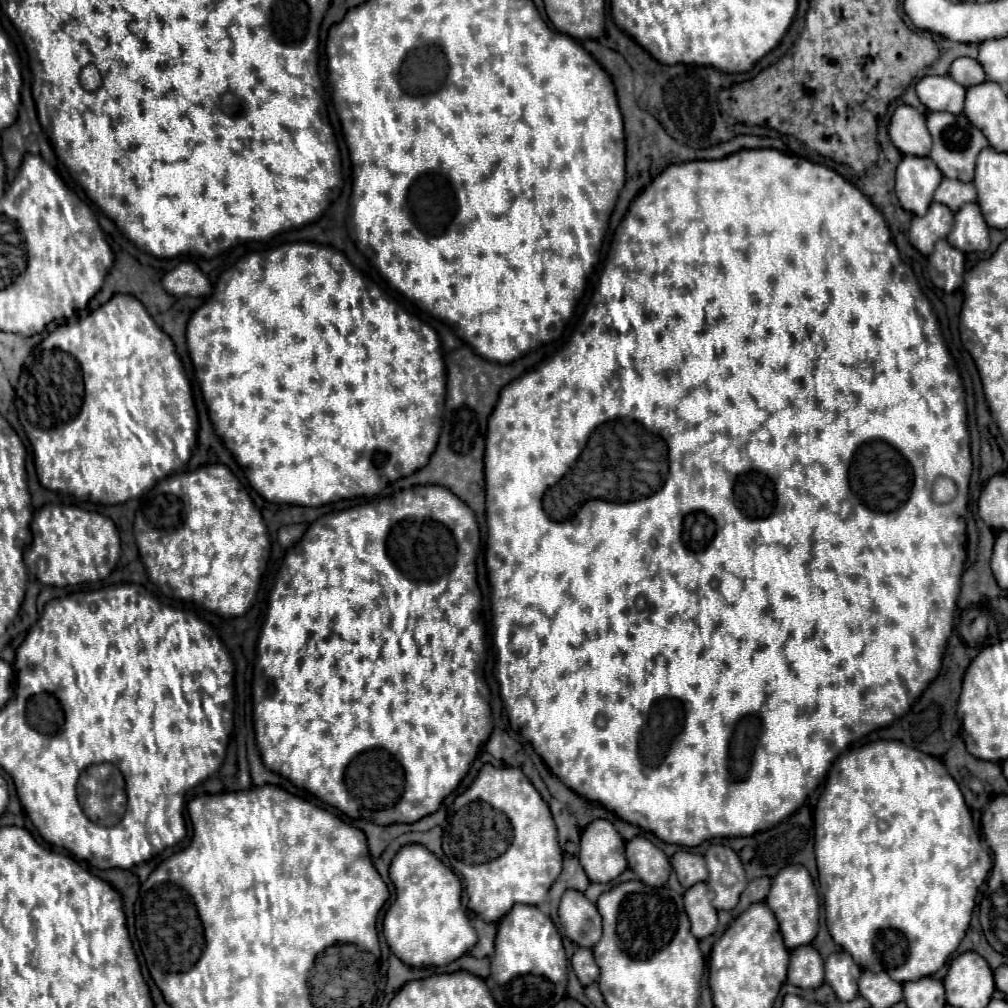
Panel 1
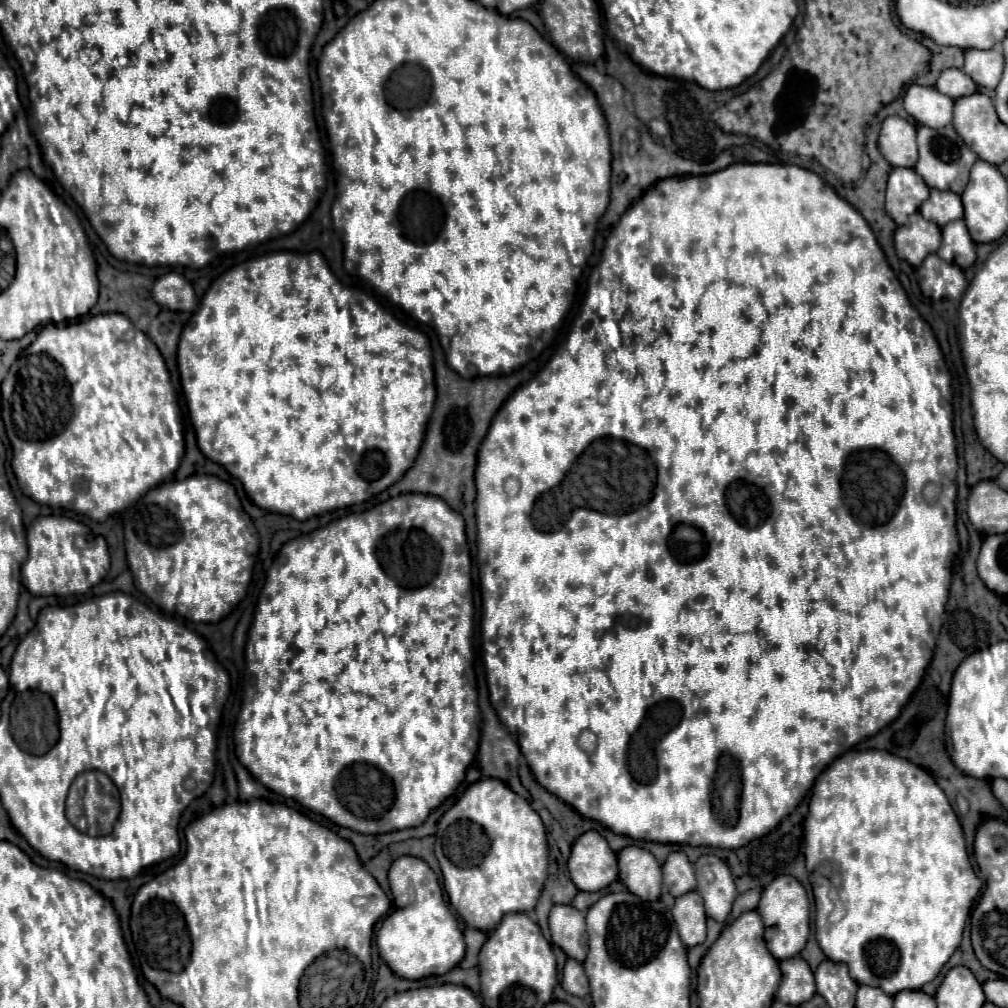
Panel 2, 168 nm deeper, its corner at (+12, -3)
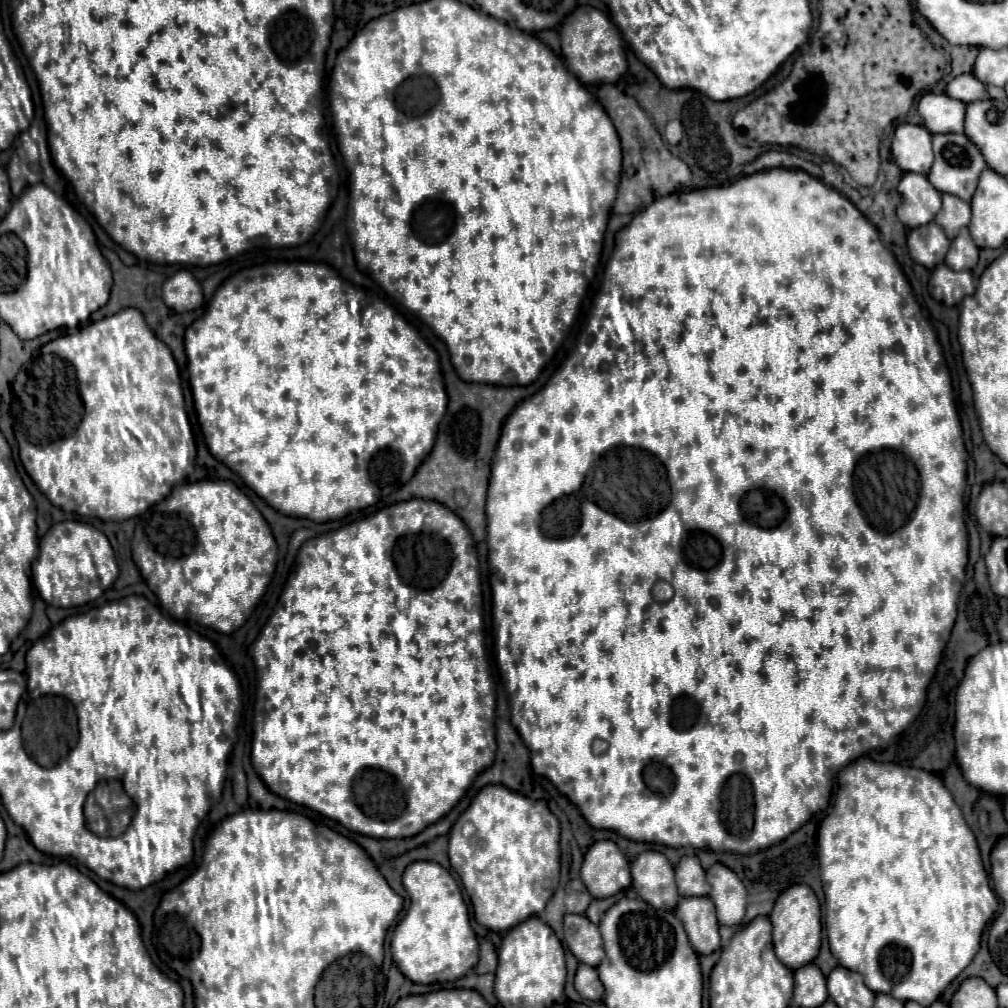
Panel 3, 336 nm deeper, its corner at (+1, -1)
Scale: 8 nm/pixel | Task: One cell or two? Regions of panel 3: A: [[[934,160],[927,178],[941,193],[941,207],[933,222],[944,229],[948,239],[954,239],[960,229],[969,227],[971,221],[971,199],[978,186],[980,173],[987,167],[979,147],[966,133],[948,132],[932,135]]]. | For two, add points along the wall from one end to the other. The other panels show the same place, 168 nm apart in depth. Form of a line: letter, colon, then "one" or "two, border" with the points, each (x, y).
A: two, border (941, 193), (953, 193), (970, 203)

